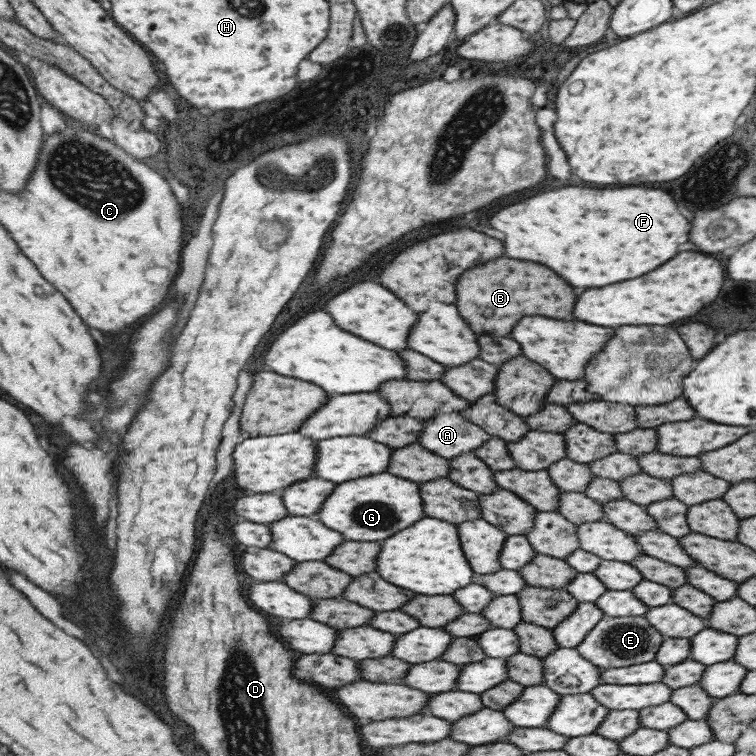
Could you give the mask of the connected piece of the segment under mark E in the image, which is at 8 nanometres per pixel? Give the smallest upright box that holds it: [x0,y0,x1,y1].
[575,616,664,669]

